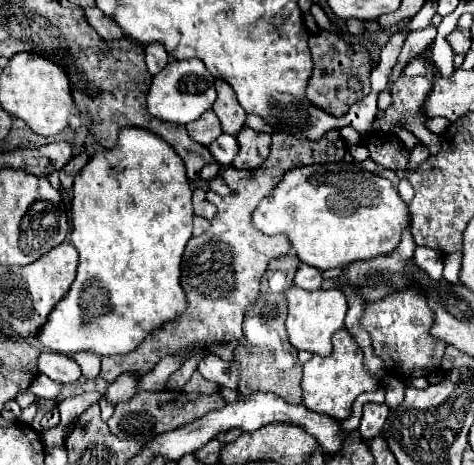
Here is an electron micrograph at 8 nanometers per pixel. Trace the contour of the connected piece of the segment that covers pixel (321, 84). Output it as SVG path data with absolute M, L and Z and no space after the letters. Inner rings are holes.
M321 30L319 34L313 34L309 38L309 48L311 48L311 54L313 54L313 62L315 62L315 68L313 68L313 76L309 80L309 86L307 86L307 98L319 106L321 110L333 114L333 116L345 116L347 110L359 102L361 98L365 98L369 92L371 92L371 82L369 82L369 76L371 76L371 56L367 52L365 46L349 46L339 32L335 30ZM349 76L359 76L361 82L363 82L363 90L361 92L351 92L347 88L347 78Z

